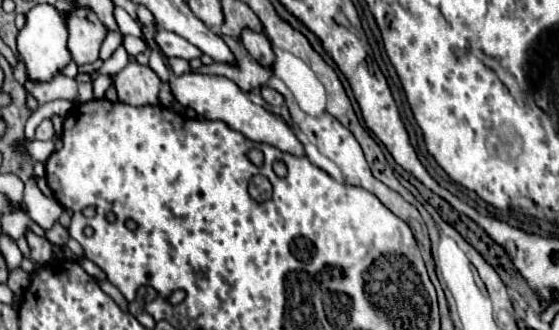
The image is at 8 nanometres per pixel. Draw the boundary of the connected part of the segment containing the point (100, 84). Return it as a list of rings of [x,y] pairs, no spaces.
[[[99,75],[99,77],[93,81],[93,97],[95,97],[95,99],[101,99],[101,97],[105,95],[105,91],[107,91],[109,83],[111,83],[109,75]]]

